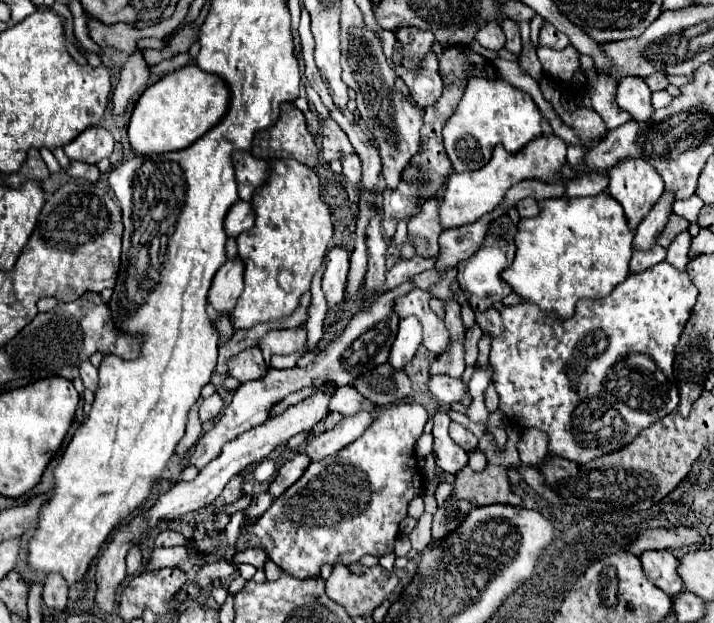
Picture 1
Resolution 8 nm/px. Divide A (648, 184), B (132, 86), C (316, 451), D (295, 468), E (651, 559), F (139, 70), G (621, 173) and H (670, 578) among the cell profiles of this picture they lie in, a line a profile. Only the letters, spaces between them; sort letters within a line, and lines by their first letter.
A G
B F
C
D
E H

